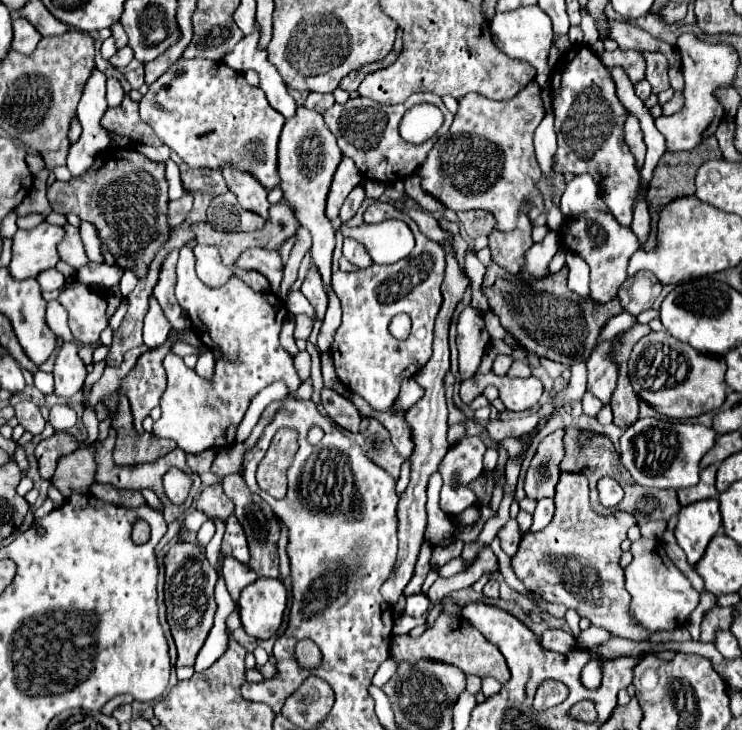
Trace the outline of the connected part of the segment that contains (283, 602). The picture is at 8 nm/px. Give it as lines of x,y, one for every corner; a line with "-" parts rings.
259,577
245,587
239,597
239,615
247,635
255,639
269,639
277,633
283,611
287,607
287,591
281,579

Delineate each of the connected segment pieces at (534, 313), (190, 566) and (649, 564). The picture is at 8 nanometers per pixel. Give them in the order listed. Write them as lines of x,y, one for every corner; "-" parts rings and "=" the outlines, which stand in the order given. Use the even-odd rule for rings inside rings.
491,261
481,289
489,299
491,311
501,317
501,325
517,339
517,343
539,357
547,357
567,367
587,361
599,343
603,325
613,315
623,313
617,299
609,303
595,303
571,291
567,287
567,267
543,281
527,281
525,277
521,279
519,275
509,275
=
179,539
165,555
165,605
167,605
167,621
171,625
171,633
179,651
177,667
193,665
199,649
203,647
217,611
215,603
215,583
217,571
207,561
205,553
189,541
=
641,539
631,545
631,553
633,561
625,567
625,589
631,595
629,613
633,621
651,633
681,627
699,603
699,593
693,589
691,581
667,557
661,541

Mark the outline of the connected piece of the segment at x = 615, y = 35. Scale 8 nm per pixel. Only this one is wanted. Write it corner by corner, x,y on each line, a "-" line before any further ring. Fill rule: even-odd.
609,19
611,25
611,39
615,39
619,43
621,49
635,49
635,51
659,51
667,57
669,65
675,67
681,63
681,57
677,55
677,49
671,47
669,43
651,37
647,31
639,29
635,23
631,21
613,21

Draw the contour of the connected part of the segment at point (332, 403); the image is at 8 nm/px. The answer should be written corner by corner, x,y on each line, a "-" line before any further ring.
323,389
321,393
321,403
327,411
327,415
337,423
341,425
343,429
351,431
351,433
359,433
359,423
361,423
361,417
359,417
359,411
353,407
351,401
347,401
345,397
341,397
339,393
331,391
331,389

